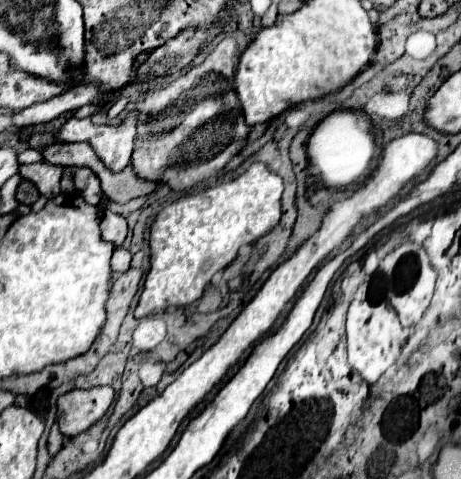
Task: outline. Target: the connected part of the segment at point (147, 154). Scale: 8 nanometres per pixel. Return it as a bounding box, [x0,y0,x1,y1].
[127,41,249,189]

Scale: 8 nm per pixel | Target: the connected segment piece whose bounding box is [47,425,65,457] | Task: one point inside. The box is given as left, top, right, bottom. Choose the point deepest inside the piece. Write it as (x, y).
(56, 439)

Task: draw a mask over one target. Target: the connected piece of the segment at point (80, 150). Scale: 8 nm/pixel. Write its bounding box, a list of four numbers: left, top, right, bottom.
[41,143,101,179]

